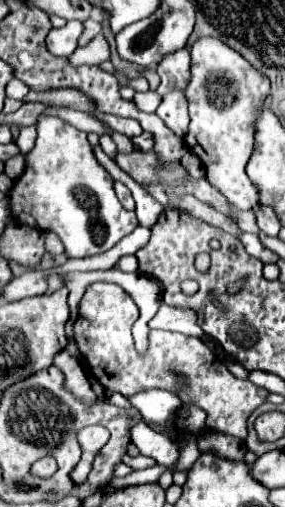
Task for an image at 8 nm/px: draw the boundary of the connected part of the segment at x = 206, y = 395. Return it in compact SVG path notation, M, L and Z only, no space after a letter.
M93 283L86 289L79 306L74 339L92 375L106 391L120 393L124 397L132 397L134 393L152 387L172 391L182 403L190 403L206 411L206 429L246 439L246 419L264 403L268 391L246 379L234 377L202 339L182 333L150 331L150 347L146 355L138 355L132 339L132 325L138 319L138 307L120 285Z

